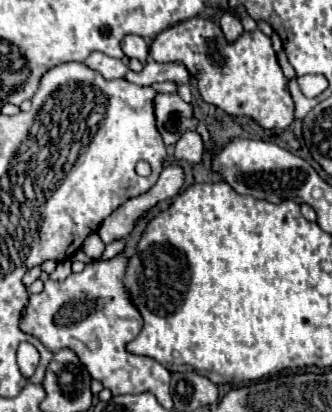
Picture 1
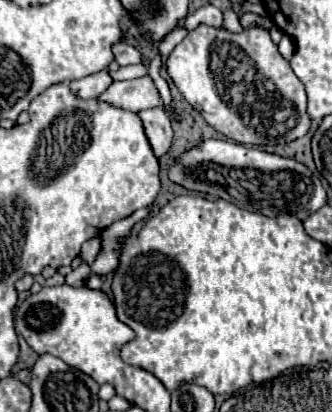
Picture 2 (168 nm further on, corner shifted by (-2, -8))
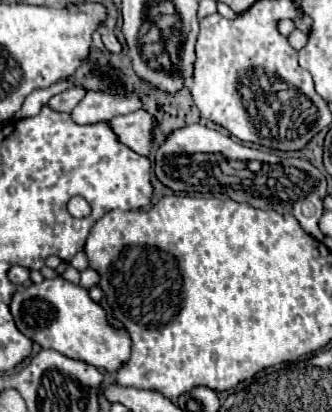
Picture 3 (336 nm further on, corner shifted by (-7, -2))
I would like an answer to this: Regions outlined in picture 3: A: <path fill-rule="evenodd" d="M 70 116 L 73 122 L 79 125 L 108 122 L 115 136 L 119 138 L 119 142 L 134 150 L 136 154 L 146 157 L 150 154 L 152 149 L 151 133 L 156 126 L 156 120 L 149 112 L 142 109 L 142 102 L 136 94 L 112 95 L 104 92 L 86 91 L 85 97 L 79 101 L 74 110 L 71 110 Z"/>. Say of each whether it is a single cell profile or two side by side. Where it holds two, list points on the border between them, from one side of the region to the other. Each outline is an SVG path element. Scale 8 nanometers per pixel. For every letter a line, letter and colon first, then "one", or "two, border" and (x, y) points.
A: two, border (141, 109), (115, 116), (108, 122)

